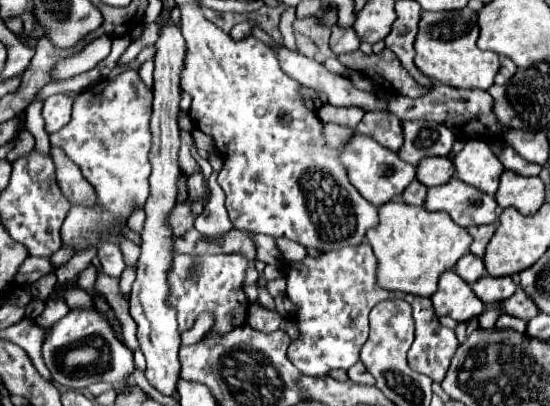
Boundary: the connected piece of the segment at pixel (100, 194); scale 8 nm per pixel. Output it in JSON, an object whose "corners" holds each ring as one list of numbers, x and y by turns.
{"corners":[[125,69,119,75,101,81,99,85,83,91,75,103,73,103,73,115,71,121,57,133,51,135,51,145,53,147,61,147,67,155,67,159,71,159,83,173,83,177,93,185,95,193,97,193,97,203,95,207,71,207,63,227,61,227,61,239,67,245,75,245,77,251,89,245,95,245,99,249,99,273,109,275,109,277,119,277,125,269,123,263,123,255,119,251,117,245,107,243,107,241,99,241,101,233,117,233,117,227,123,225,127,221,127,217,131,215,131,211,135,207,143,207,147,195,149,195,149,173,151,173,151,165,147,159,149,147,151,147,151,131,149,131,149,117,151,117,151,89,141,81,139,73,135,69]]}

